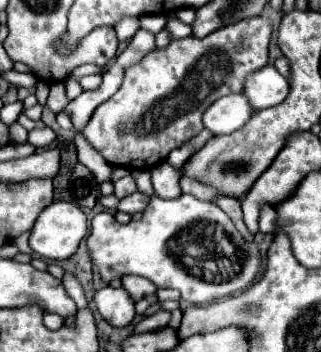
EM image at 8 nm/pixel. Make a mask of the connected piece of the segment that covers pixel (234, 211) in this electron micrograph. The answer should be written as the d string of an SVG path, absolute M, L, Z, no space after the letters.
M221 196L221 198L215 198L213 200L231 220L233 220L233 224L237 226L237 230L249 240L249 230L247 230L247 226L245 226L245 222L243 222L243 214L241 214L241 202L239 200L235 200L235 198L227 198L227 196Z

